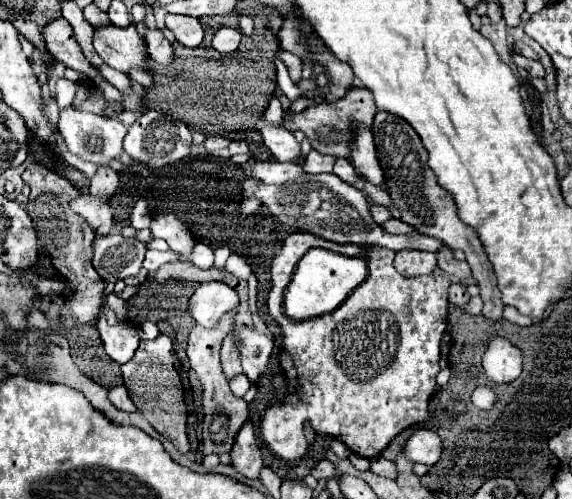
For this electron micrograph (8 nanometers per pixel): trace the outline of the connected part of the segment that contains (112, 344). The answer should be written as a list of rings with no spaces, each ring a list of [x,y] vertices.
[[[108,306],[100,308],[100,316],[96,320],[96,328],[100,332],[102,342],[106,344],[106,352],[112,360],[124,364],[134,356],[134,350],[138,348],[140,336],[136,332],[136,328],[116,328],[116,326],[108,326],[106,322],[106,312]]]

